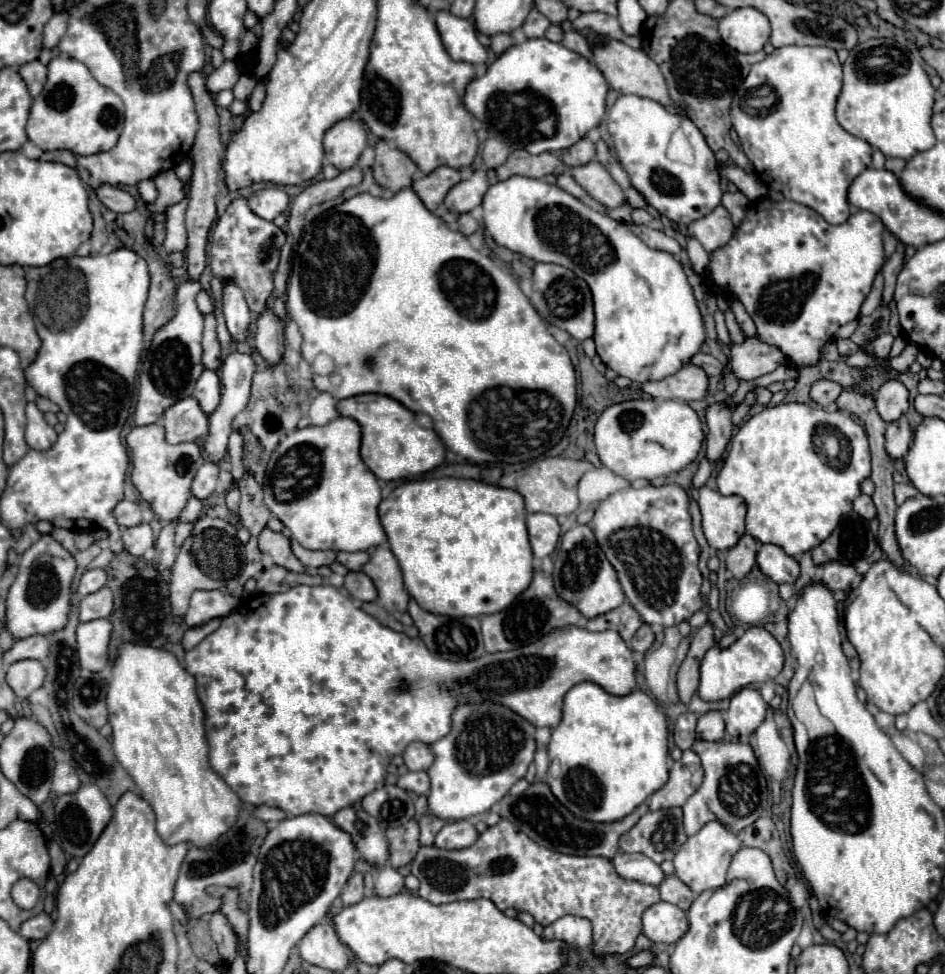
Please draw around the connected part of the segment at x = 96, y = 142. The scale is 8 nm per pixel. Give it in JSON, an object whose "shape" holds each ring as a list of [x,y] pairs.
{"shape":[[[60,55],[48,63],[48,81],[44,91],[32,103],[26,133],[28,139],[42,151],[68,149],[74,155],[94,155],[110,151],[116,145],[122,123],[122,99],[108,87],[100,85],[84,63]]]}

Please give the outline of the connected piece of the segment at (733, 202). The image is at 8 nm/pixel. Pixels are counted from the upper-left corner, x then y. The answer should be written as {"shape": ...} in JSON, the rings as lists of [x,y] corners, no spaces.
{"shape":[[[738,191],[738,193],[724,193],[722,197],[722,205],[728,209],[730,217],[732,217],[732,223],[738,227],[744,219],[744,213],[746,213],[746,207],[748,207],[748,199]]]}

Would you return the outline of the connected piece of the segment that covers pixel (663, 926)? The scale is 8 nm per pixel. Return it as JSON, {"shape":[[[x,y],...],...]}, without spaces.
{"shape":[[[656,903],[642,915],[642,931],[654,943],[676,943],[688,931],[686,913],[672,903]]]}

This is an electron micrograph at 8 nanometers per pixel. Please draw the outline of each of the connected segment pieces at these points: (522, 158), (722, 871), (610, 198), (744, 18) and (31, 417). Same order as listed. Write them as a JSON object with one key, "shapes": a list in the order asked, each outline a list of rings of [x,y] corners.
{"shapes":[[[[514,151],[504,165],[496,169],[498,179],[508,179],[512,175],[524,175],[524,177],[534,177],[540,179],[544,175],[560,175],[566,173],[568,167],[554,155],[554,153],[540,153],[540,155],[530,155],[528,151]]],[[[710,821],[706,823],[696,835],[688,837],[688,841],[678,849],[678,853],[674,855],[674,867],[676,867],[676,875],[694,891],[694,893],[702,893],[706,889],[718,889],[722,885],[726,885],[726,871],[728,865],[734,857],[734,853],[742,847],[738,835],[734,835],[728,827],[724,827],[718,821]]],[[[596,161],[582,167],[574,167],[572,177],[588,191],[588,195],[594,201],[602,203],[608,209],[614,209],[626,203],[626,197],[618,187],[618,183],[614,183],[612,175]]],[[[754,7],[730,11],[718,23],[720,37],[740,53],[756,53],[770,37],[770,21]]],[[[34,403],[26,405],[26,443],[30,449],[36,451],[46,451],[54,445],[54,439],[58,437],[56,431],[44,421],[44,415],[38,411],[38,407]]]]}

